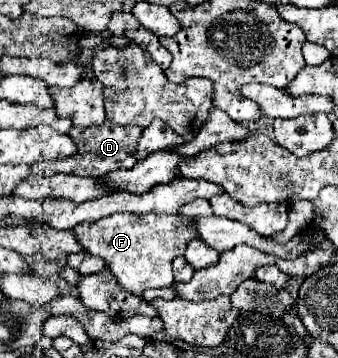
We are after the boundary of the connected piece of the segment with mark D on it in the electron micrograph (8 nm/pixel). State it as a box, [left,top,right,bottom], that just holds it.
[34,123,142,177]

